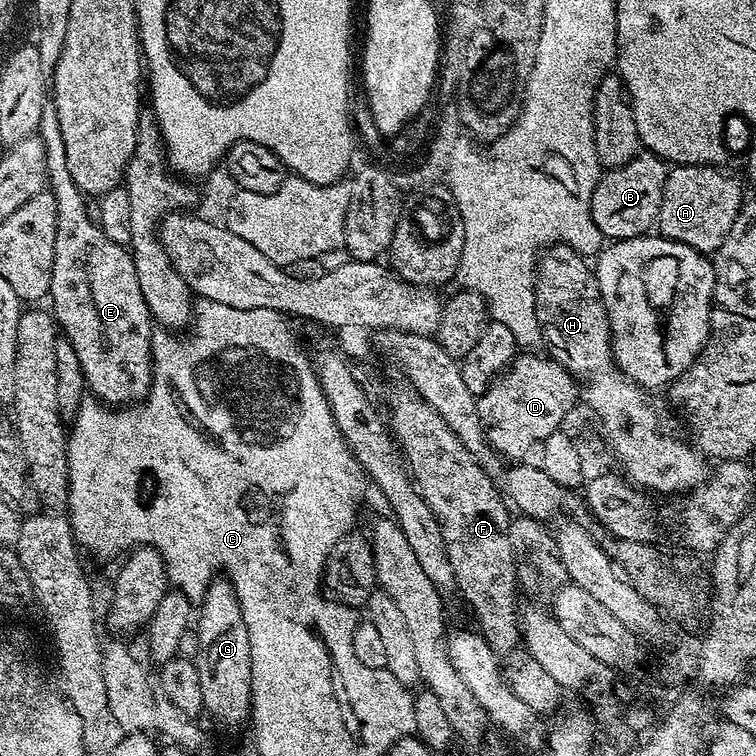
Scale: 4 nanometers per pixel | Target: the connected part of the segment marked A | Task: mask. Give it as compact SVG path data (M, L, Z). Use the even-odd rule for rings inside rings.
M673 165L662 190L659 235L687 244L707 256L713 255L725 241L743 201L741 184L732 176L725 177L715 165Z

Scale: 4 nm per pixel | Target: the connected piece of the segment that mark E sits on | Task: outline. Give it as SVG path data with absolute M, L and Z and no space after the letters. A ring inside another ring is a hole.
M50 102L45 104L42 110L42 122L40 123L39 138L42 146L46 150L46 174L48 175L47 191L54 194L54 202L56 203L56 233L54 234L54 270L50 278L50 286L48 287L48 296L52 305L50 311L56 317L56 323L61 329L64 328L70 334L72 345L74 346L74 354L78 354L78 362L82 362L82 374L87 391L91 393L95 399L109 406L131 406L140 403L147 396L150 386L152 385L152 334L154 331L154 321L152 311L146 306L146 298L142 298L142 286L138 286L138 270L132 261L132 253L127 247L118 242L110 242L110 238L106 238L106 234L101 230L99 223L88 213L89 201L86 199L85 193L81 192L78 185L74 182L74 178L70 174L70 165L66 163L66 144L62 142L62 130L58 126L58 110Z

